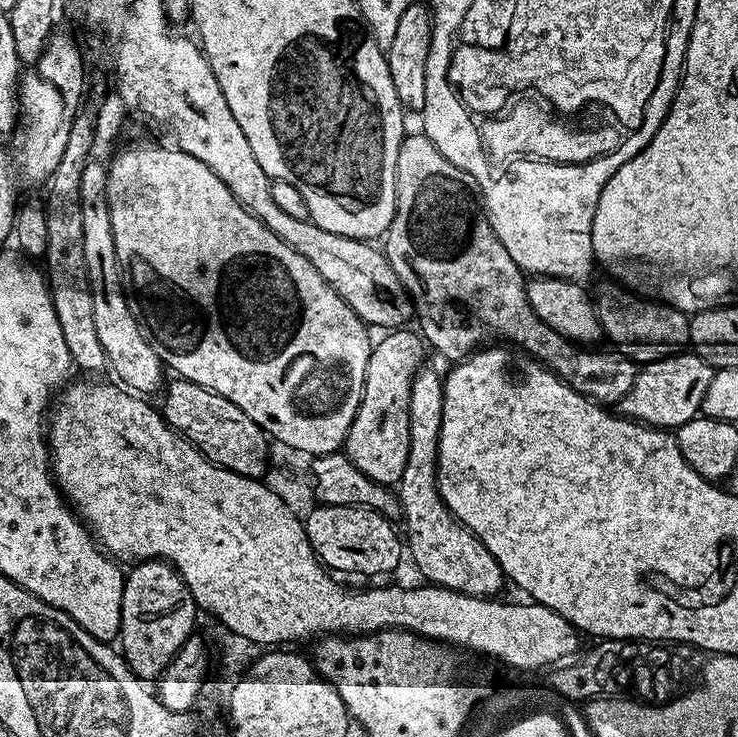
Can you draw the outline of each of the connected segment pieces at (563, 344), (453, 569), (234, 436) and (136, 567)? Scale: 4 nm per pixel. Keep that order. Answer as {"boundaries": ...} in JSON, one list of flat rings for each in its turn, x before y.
{"boundaries":[[[408,134,398,146,398,166,394,166,394,178,396,209,383,237,382,251,394,274,398,274,408,295,412,297,414,316,418,324,420,320,419,331,431,351,433,348,446,359,452,360,451,362,460,362,471,357,477,349,489,342,509,340,520,347,517,349,523,350,527,355,539,360,545,368,555,372,565,384,570,385,587,400,595,400,601,406,616,406,621,398,630,394,638,371,636,361,615,350,585,350,550,330,550,326,546,326,546,322,542,322,542,318,534,314,528,301,525,273,520,271,514,258,506,254,506,246,502,246,498,234,494,234,488,214,484,211,480,187,476,185,473,176,458,170,458,166,449,162,443,156,442,150,438,150,438,146,430,142,428,136]],[[425,374,417,375,416,379,412,382,412,389,410,390,410,398,408,399,408,421,410,422,410,450,408,451,408,457,406,458,406,466,402,472,401,480,398,483,398,504,402,509,402,516,404,512,404,524,408,527,408,536,406,532,406,548,410,553,410,560,420,567,420,572,425,576,425,581,431,582,433,585,441,588,449,588,455,592,465,592,467,596,478,596,481,598,492,598,497,595,496,592,503,584,506,584,506,577,502,569,500,569,499,562,494,558,494,554,490,554,490,550,486,550,486,546,483,544,477,536,471,532,465,524,460,523,448,508,444,504,444,499,440,497,440,486,438,483,438,457,440,455,440,427,442,426,442,418,444,417,444,386,441,377,436,376,424,376]],[[180,378,177,384,169,383,168,397,164,400,162,415,169,425,184,439,195,444,213,464,253,478,263,477,266,466,266,452,263,447,252,444,252,431,257,431,257,424,247,416,234,402,219,396,197,384]],[[163,560,133,563,127,569,122,590,122,622,118,637,119,651,129,670,145,682,159,678,174,654,193,635,196,615,196,600,172,565]]]}

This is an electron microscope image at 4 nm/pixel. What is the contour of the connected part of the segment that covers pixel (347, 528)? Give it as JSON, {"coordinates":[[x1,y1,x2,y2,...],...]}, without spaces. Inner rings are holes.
{"coordinates":[[321,503,319,505,320,508,316,508,313,510,309,516,306,516,304,520,304,529,306,530,306,534,308,535,308,541,312,543,312,548,316,551,316,556,319,558,320,563,324,565,325,568,329,570,335,570,337,573,340,572,361,572,364,576,380,576,383,572,392,572,396,567,400,564,400,559,405,559,406,556,406,548,402,543,402,536,395,532,392,529,393,521,389,519,387,516,383,516,380,512,375,512,372,508,361,508,358,504,326,504]]}

